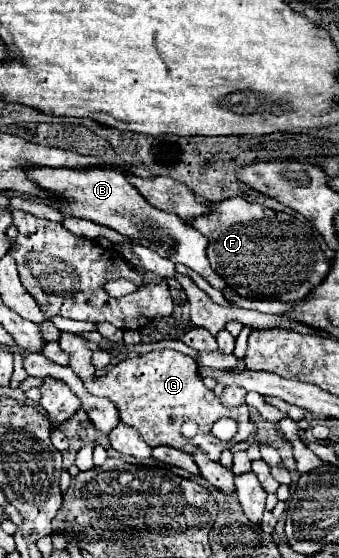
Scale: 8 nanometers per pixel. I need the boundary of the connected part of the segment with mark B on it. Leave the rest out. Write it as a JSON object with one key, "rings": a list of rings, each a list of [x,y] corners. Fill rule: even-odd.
{"rings":[[[23,165],[29,179],[33,179],[41,189],[51,195],[55,207],[67,217],[79,217],[93,221],[97,225],[105,225],[131,241],[137,241],[161,257],[171,259],[173,263],[183,263],[203,279],[207,279],[215,289],[225,289],[225,281],[211,269],[205,249],[209,241],[197,229],[189,227],[177,215],[165,213],[145,201],[145,197],[129,185],[123,171],[113,167],[87,167],[87,169],[69,169],[69,167],[37,167]]]}

